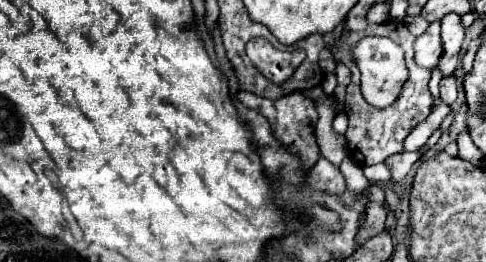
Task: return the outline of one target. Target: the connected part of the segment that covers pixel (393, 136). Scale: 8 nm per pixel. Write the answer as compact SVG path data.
M386 21L382 25L366 25L364 29L356 29L348 35L348 39L344 41L344 45L338 49L336 53L336 45L332 47L332 53L334 53L334 59L338 57L340 61L344 61L346 65L352 61L350 57L350 47L360 41L362 37L366 35L386 35L390 37L392 41L396 41L398 45L404 47L406 51L406 63L408 63L408 81L406 85L402 87L398 99L394 101L394 105L386 107L386 109L378 109L378 107L372 107L370 103L366 103L366 99L362 97L362 93L358 91L358 67L350 69L352 71L352 81L350 85L346 87L346 115L348 115L348 131L346 131L346 141L348 141L348 153L360 163L360 165L374 165L374 163L382 163L386 157L390 155L396 155L402 151L402 143L404 143L404 137L420 123L424 121L428 115L430 115L430 107L432 107L432 95L428 91L428 81L430 81L430 71L428 69L422 69L414 63L414 49L412 49L412 43L414 43L414 35L404 27L404 23L396 23L396 21Z

